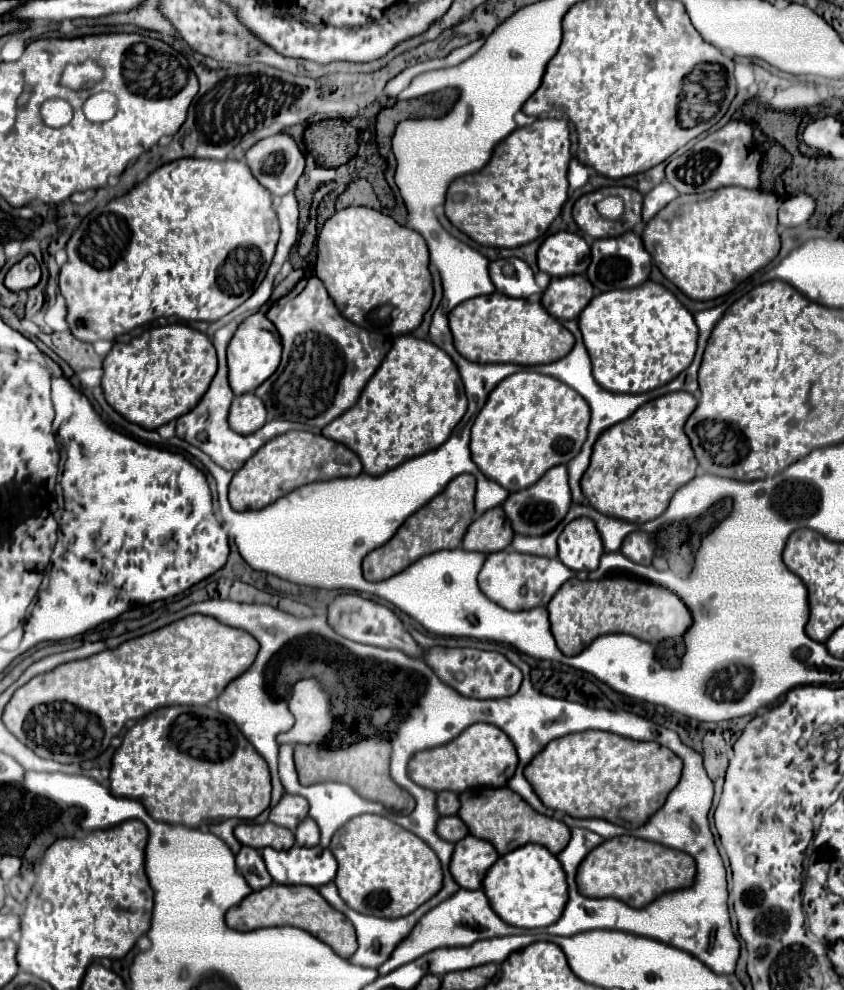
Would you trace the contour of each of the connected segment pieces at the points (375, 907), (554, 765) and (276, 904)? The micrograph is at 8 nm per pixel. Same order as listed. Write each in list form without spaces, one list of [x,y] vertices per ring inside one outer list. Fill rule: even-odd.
[[[362,814],[350,822],[346,822],[330,842],[330,852],[338,860],[338,874],[336,874],[336,886],[342,896],[342,900],[358,910],[360,914],[372,914],[380,918],[400,918],[410,912],[414,912],[418,906],[428,902],[432,896],[438,894],[442,888],[442,864],[438,856],[432,852],[432,848],[414,836],[410,830],[404,830],[396,822],[376,816],[376,814]]]
[[[584,730],[552,740],[524,770],[546,808],[572,818],[602,818],[636,830],[658,812],[682,776],[682,760],[656,742],[636,742],[618,734]]]
[[[270,884],[264,890],[252,892],[246,896],[238,906],[230,908],[226,914],[226,924],[234,930],[256,930],[256,928],[268,928],[268,926],[296,926],[312,936],[318,936],[324,944],[328,944],[338,956],[350,958],[356,952],[356,932],[350,920],[332,908],[316,888],[312,886],[282,886],[282,884]]]

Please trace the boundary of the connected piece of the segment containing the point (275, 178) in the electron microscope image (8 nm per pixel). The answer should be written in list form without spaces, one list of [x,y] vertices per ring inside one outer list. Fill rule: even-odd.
[[[274,134],[268,138],[262,138],[260,142],[256,142],[248,152],[246,152],[246,164],[250,166],[252,174],[256,176],[256,180],[268,188],[272,192],[272,196],[284,196],[286,192],[296,188],[298,178],[304,172],[306,166],[306,158],[300,150],[300,146],[296,144],[296,140],[288,134]]]

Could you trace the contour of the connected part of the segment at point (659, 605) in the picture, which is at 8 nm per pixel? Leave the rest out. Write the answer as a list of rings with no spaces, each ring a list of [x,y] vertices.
[[[570,578],[548,602],[548,614],[552,636],[566,656],[576,656],[602,634],[624,632],[644,642],[658,644],[666,638],[682,636],[692,624],[690,610],[674,592],[664,586],[630,578],[604,578],[586,582]]]

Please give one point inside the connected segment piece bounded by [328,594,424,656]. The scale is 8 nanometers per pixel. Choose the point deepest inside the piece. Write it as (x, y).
(365, 621)

